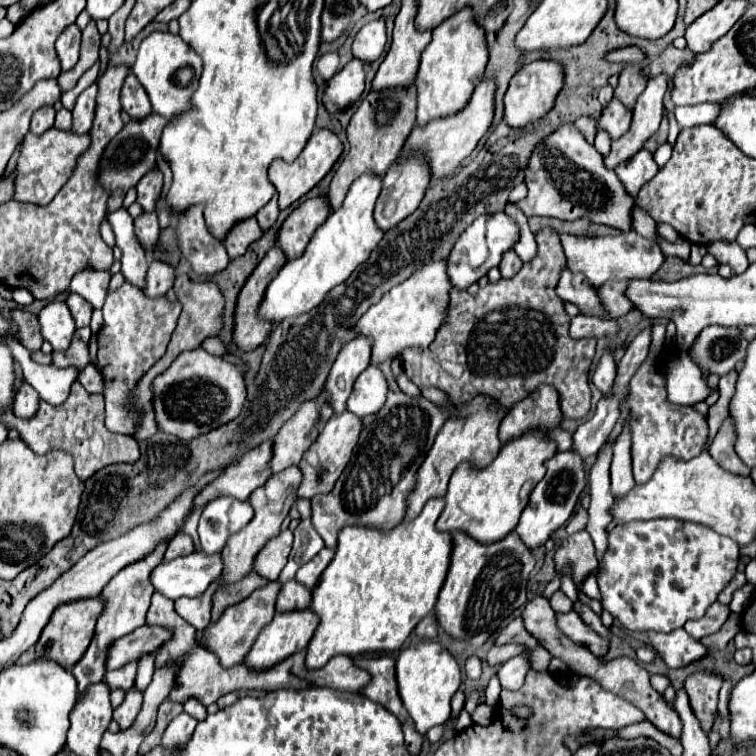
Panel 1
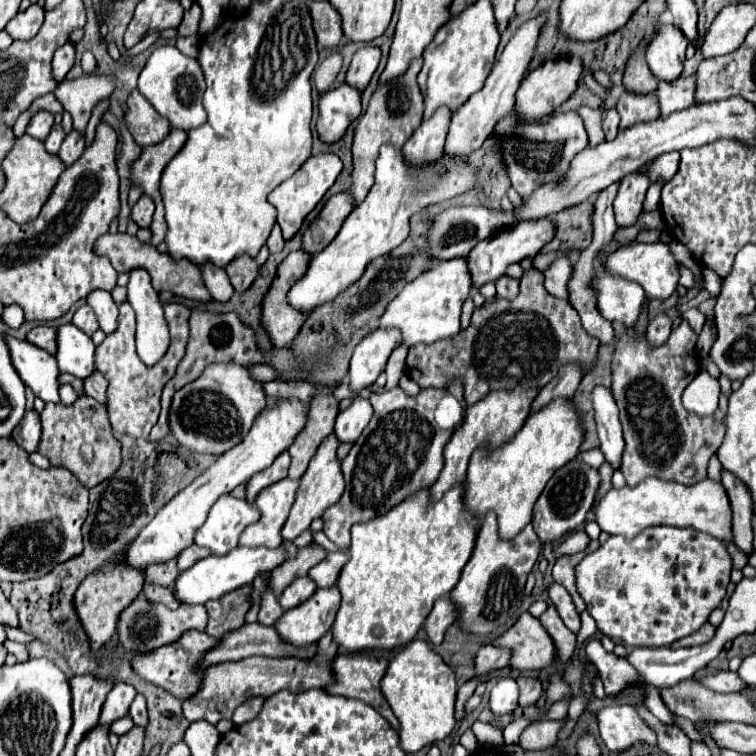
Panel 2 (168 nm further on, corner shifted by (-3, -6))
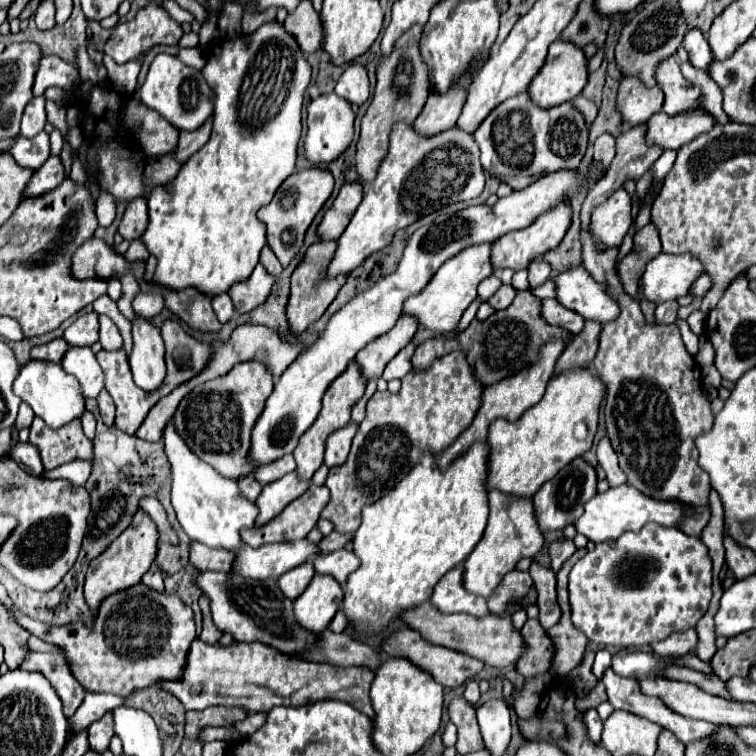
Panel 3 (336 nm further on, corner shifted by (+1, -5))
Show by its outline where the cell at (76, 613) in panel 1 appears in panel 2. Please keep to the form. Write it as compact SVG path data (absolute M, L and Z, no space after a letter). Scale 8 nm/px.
M101 568L89 574L73 596L73 606L79 616L79 622L85 628L89 638L91 652L97 652L105 642L117 634L117 620L121 612L133 602L143 588L143 572L133 572L133 568L117 568L117 572L101 572Z

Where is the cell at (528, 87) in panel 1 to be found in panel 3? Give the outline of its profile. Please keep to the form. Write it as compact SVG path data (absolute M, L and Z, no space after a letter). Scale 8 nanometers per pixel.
M558 38L549 46L545 65L533 77L527 91L537 105L555 107L555 105L561 105L565 101L573 101L587 85L587 75L589 75L587 73L587 57L585 57L583 49Z

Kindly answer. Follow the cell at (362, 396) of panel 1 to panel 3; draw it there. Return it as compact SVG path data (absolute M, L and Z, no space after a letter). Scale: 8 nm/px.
M349 423L349 427L341 429L341 431L335 431L331 437L329 437L329 443L327 443L327 451L325 451L325 465L329 469L333 467L339 467L347 461L349 457L349 447L351 447L351 439L357 431L357 423Z

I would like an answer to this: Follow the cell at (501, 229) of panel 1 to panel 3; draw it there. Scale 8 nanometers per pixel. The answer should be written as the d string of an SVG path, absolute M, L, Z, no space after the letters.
M559 201L555 207L551 207L549 211L541 213L529 227L525 229L519 229L519 231L511 231L509 235L503 235L499 241L493 243L493 251L491 251L491 259L493 259L493 267L495 269L513 269L513 271L519 271L519 269L525 269L529 265L531 259L537 259L541 257L543 253L555 249L563 235L567 233L571 225L571 207L567 201Z

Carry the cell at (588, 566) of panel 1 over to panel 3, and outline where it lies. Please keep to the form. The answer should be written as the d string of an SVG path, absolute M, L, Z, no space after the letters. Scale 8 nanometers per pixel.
M579 549L575 551L561 567L561 571L557 573L557 601L561 607L561 619L555 627L547 629L549 639L553 641L555 653L551 659L551 673L557 675L567 675L571 673L575 667L581 665L585 647L587 647L587 639L585 635L581 635L581 631L573 629L571 619L569 619L569 599L567 599L567 575L571 571L571 567L587 553L587 549Z

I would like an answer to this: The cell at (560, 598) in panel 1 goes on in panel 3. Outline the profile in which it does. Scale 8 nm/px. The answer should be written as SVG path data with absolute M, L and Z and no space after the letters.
M527 619L519 633L527 645L521 657L517 659L517 673L521 673L523 677L549 673L549 657L553 655L553 645L551 639L547 639L545 629L541 629L537 619Z

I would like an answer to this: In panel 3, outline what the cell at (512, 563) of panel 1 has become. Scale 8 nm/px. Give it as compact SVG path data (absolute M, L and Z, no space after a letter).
M497 489L489 491L489 505L491 505L491 515L489 523L485 529L483 539L477 543L473 553L465 559L465 573L463 573L463 583L469 593L489 597L499 581L503 579L505 573L515 569L515 563L523 557L535 557L543 547L545 547L545 537L543 531L537 525L535 519L535 509L533 509L533 499L527 497L513 497L505 495Z

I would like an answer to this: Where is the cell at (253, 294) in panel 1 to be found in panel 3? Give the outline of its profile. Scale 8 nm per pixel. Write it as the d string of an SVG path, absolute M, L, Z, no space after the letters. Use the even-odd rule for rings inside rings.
M317 241L307 249L305 261L293 271L291 275L291 297L287 303L287 319L291 325L291 331L295 335L301 335L311 323L315 323L331 305L331 301L335 299L335 295L339 293L339 287L347 281L347 275L339 275L335 279L327 277L327 267L335 255L337 249L337 241ZM325 259L327 259L327 267L325 267Z

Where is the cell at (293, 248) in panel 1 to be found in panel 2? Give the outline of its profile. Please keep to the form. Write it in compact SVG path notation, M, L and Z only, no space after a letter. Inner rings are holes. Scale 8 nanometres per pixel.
M341 192L331 196L319 216L313 220L313 224L303 232L303 252L311 256L311 244L313 244L313 254L321 252L339 232L343 220L349 216L353 210L353 198L349 192ZM311 228L313 228L313 240L311 240Z

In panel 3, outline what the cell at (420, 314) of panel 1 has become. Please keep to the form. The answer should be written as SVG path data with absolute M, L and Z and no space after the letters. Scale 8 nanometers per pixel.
M481 243L479 247L469 247L449 259L441 271L429 281L425 291L421 295L415 295L413 299L405 301L405 313L415 315L419 319L419 325L425 329L437 331L437 333L449 333L457 327L461 315L465 309L471 305L477 293L477 285L493 275L493 265L491 265L491 243Z

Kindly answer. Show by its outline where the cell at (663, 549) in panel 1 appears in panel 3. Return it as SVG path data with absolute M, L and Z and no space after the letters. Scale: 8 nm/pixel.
M645 525L639 533L623 533L615 545L599 543L569 573L571 621L585 637L599 647L647 647L671 633L687 631L705 615L711 599L711 559L701 539L693 539L677 527Z

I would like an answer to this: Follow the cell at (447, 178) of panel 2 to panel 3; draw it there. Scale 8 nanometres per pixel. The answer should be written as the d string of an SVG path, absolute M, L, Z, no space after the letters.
M395 123L391 131L389 155L379 167L373 183L369 183L359 209L349 227L337 239L339 247L329 263L329 277L347 275L359 267L365 257L385 249L399 229L409 227L417 219L439 211L457 201L469 201L481 195L485 173L479 161L479 147L471 133L451 127L437 135L419 135L411 123Z

